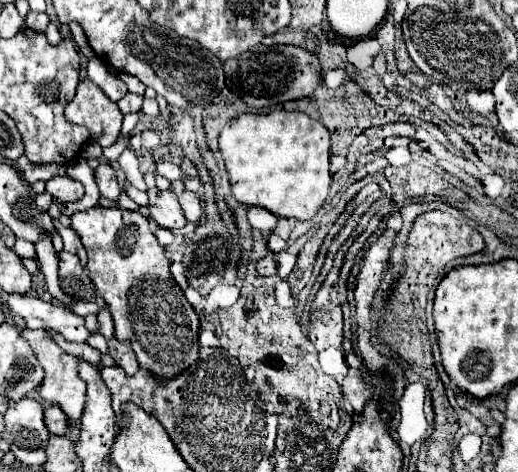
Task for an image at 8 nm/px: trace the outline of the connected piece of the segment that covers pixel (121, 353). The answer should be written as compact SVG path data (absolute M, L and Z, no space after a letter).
M111 338L109 340L109 354L117 362L117 366L121 366L129 376L133 376L139 370L137 358L135 358L129 342L119 342L117 338Z

